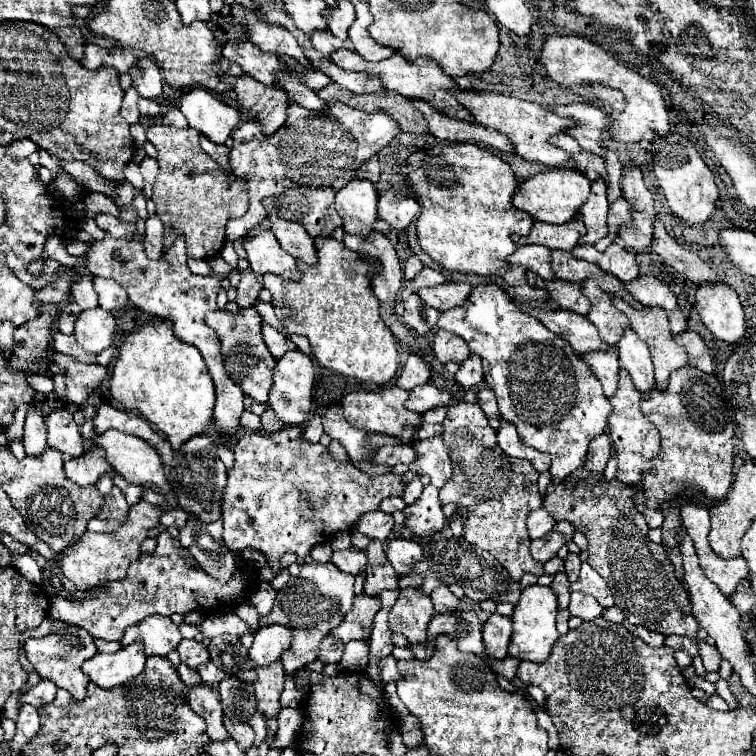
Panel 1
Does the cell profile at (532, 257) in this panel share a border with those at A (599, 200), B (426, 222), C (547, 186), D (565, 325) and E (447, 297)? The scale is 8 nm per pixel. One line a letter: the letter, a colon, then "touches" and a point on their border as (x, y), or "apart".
A: apart
B: touches (509, 255)
C: apart
D: apart
E: apart

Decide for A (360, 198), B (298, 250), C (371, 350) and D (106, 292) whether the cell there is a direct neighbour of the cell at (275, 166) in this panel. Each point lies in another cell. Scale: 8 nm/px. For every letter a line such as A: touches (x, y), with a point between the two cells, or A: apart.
A: touches (334, 201)
B: touches (289, 219)
C: touches (322, 236)
D: apart

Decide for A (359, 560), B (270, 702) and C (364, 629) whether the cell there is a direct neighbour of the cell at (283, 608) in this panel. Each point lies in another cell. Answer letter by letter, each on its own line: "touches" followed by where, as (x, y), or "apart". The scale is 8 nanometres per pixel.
A: touches (341, 569)
B: touches (282, 666)
C: touches (344, 615)

